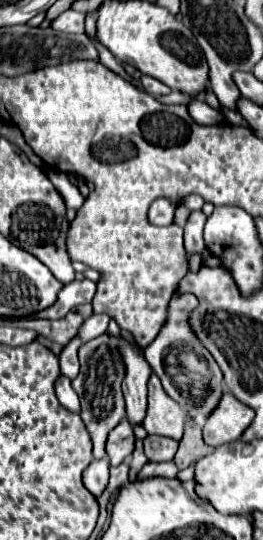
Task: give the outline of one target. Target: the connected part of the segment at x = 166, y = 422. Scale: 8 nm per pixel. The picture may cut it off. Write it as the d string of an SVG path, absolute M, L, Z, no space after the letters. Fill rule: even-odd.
M152 374L148 380L148 410L142 424L148 434L160 434L174 440L182 438L184 412L168 394L164 394L156 374Z

